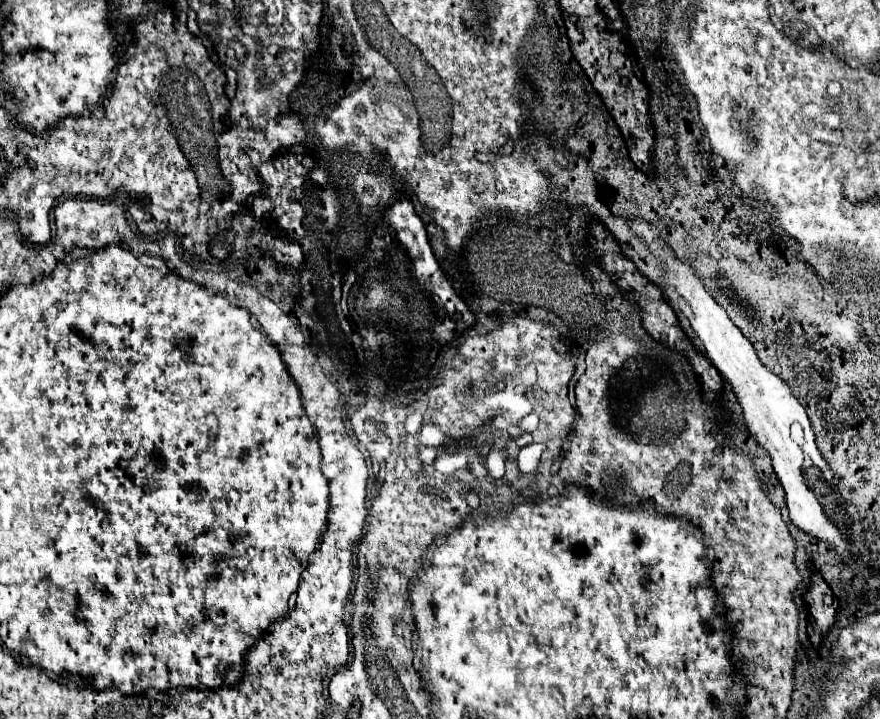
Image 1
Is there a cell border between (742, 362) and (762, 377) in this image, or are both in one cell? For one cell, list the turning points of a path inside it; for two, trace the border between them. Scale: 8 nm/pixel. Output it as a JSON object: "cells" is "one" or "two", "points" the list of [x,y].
{"cells":"one","points":[[752,369]]}

